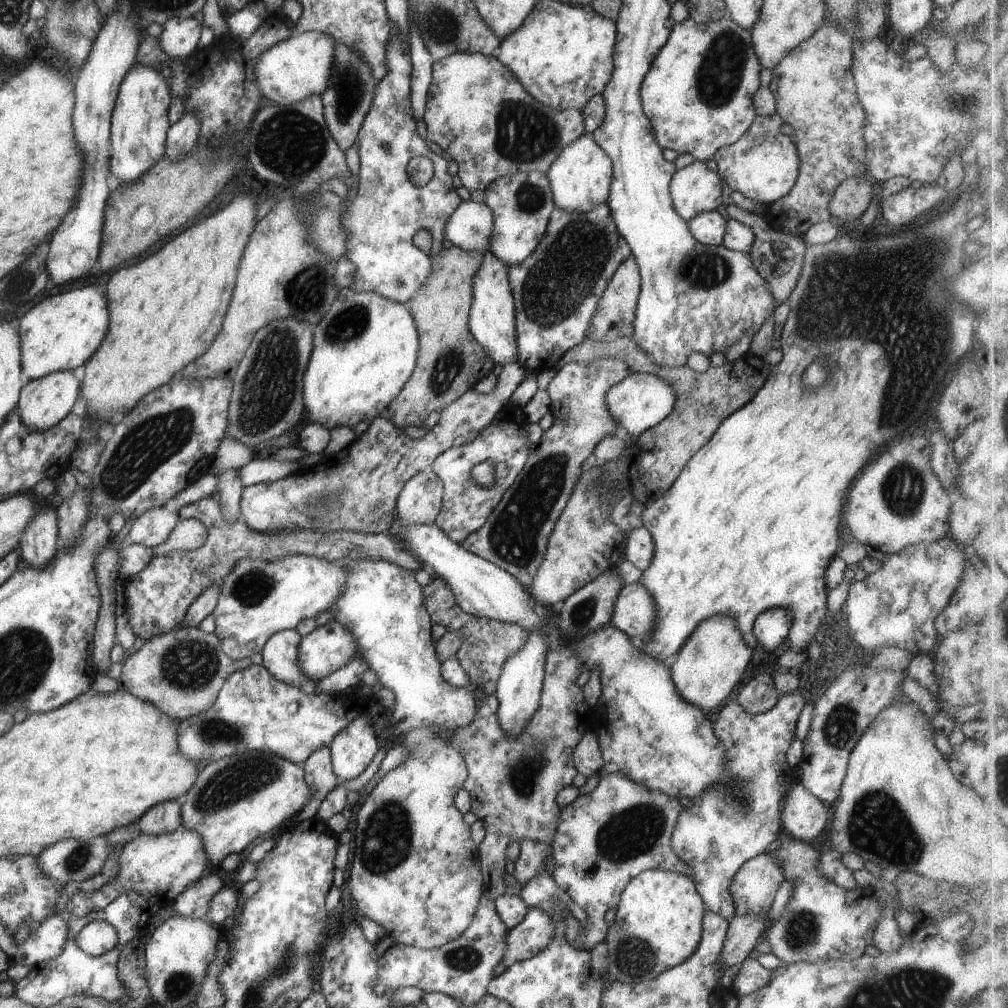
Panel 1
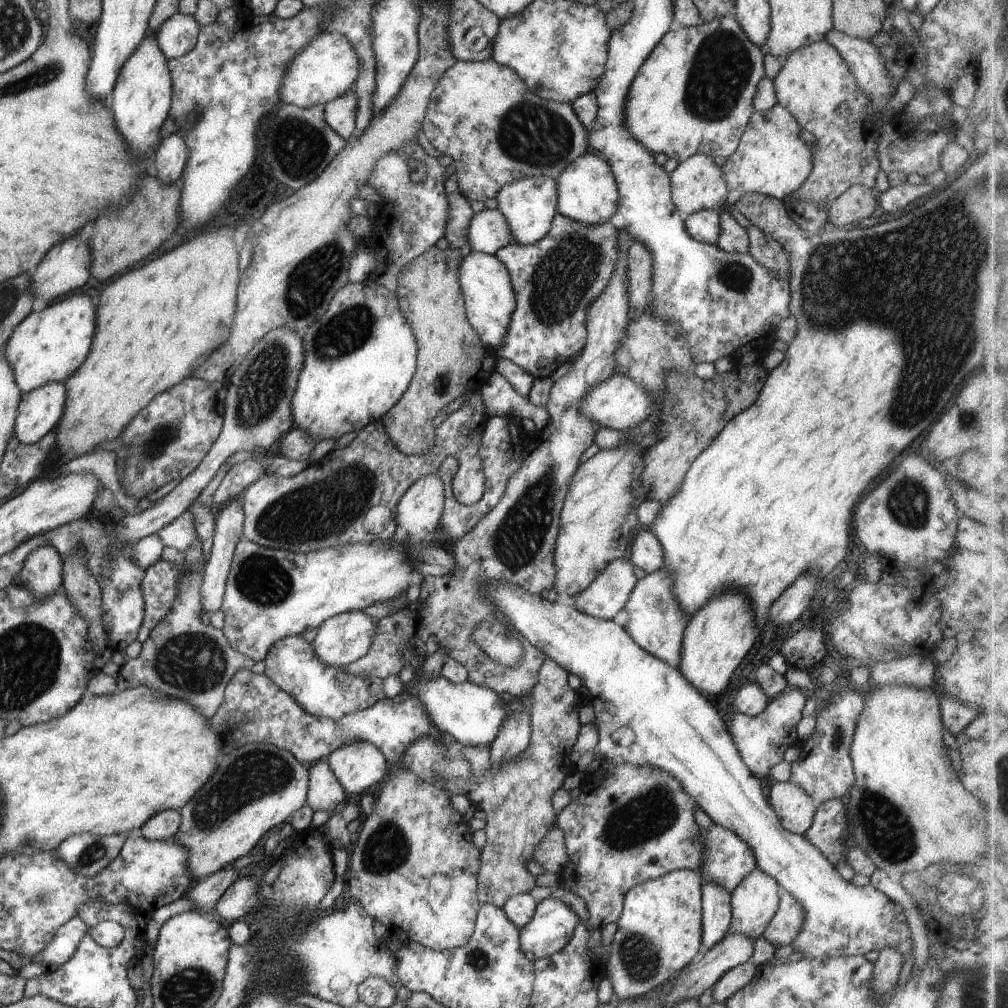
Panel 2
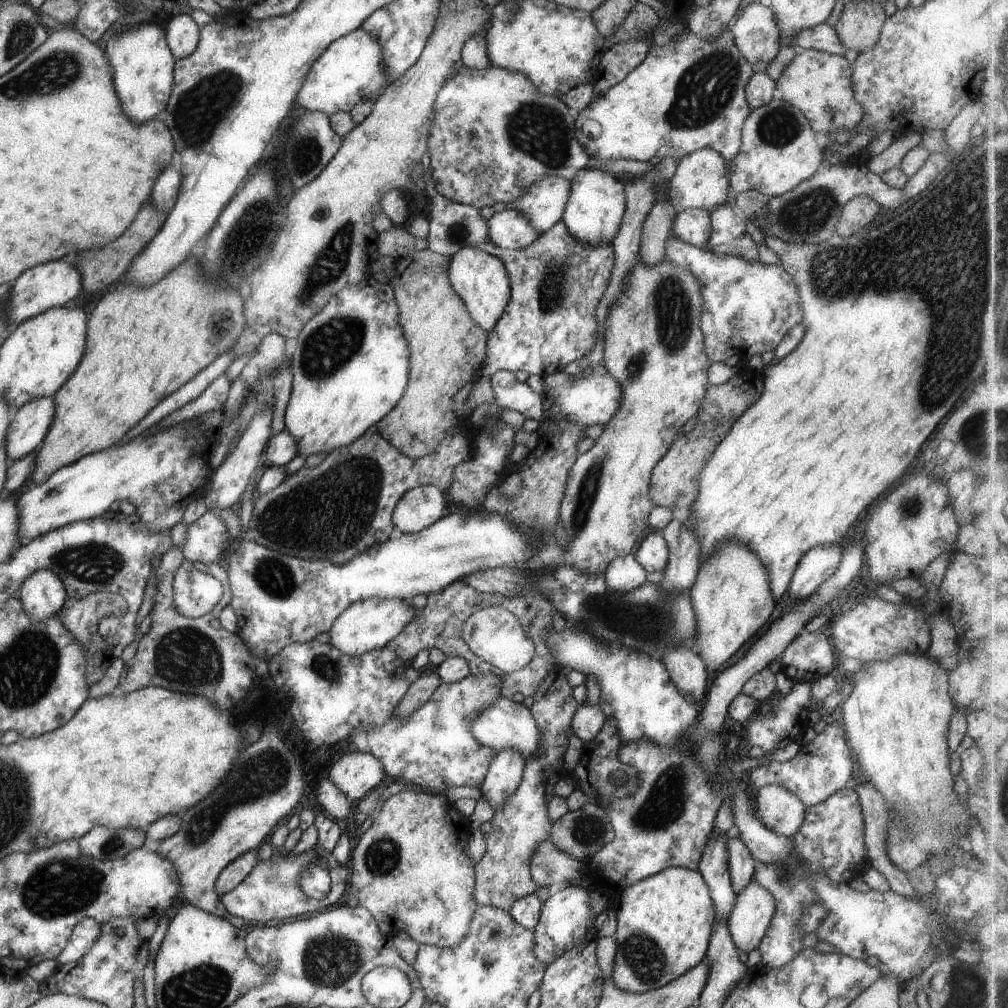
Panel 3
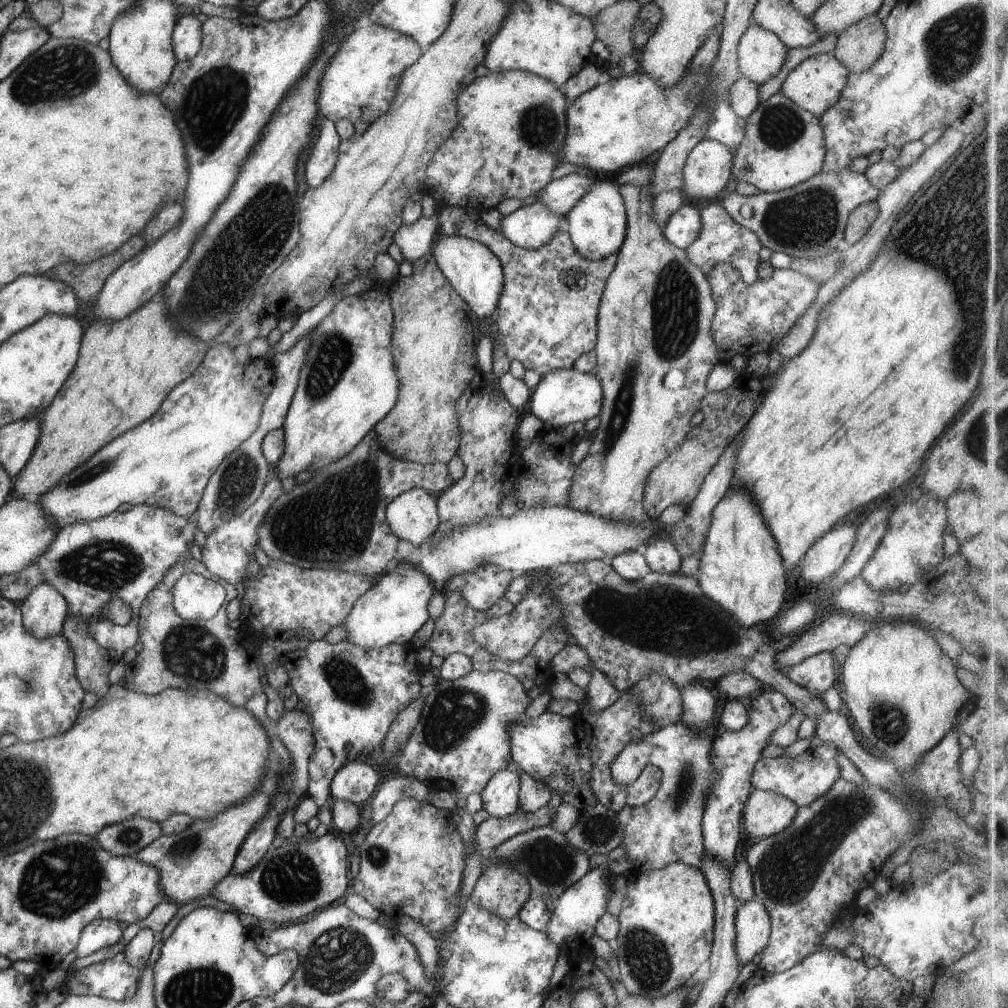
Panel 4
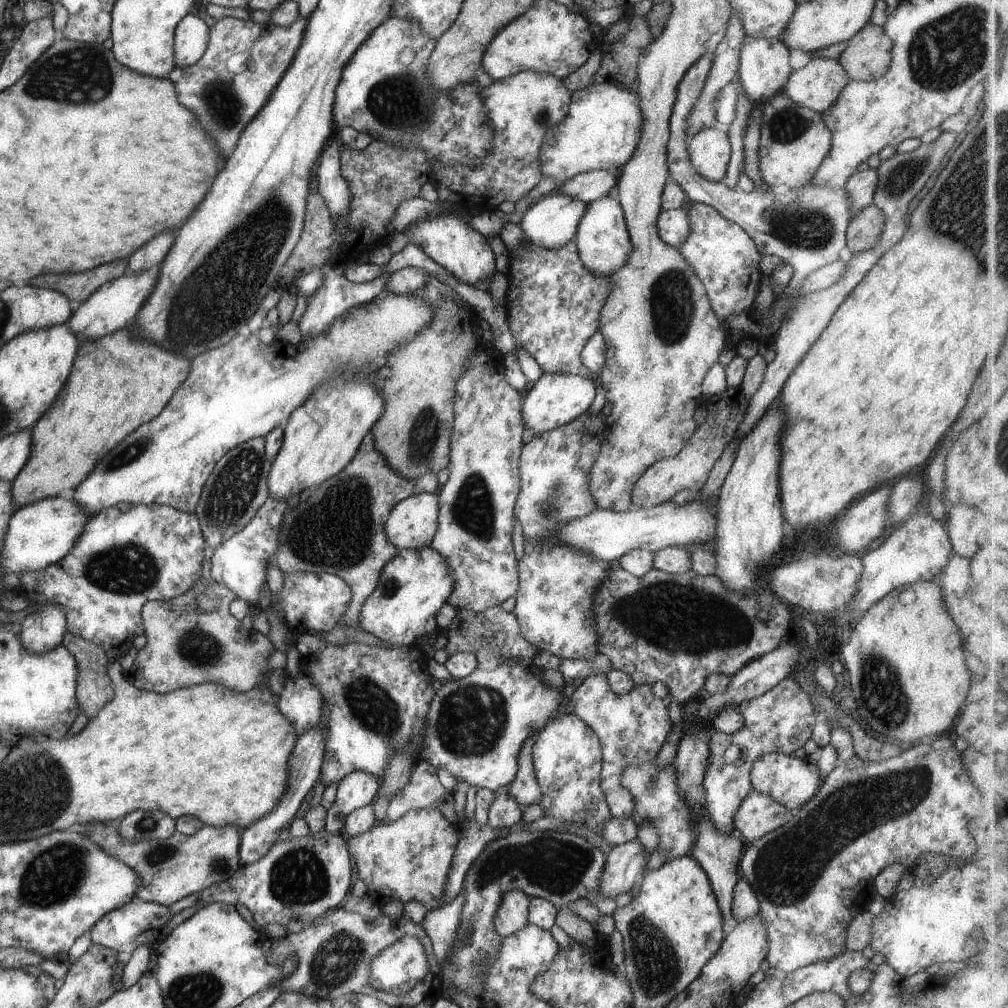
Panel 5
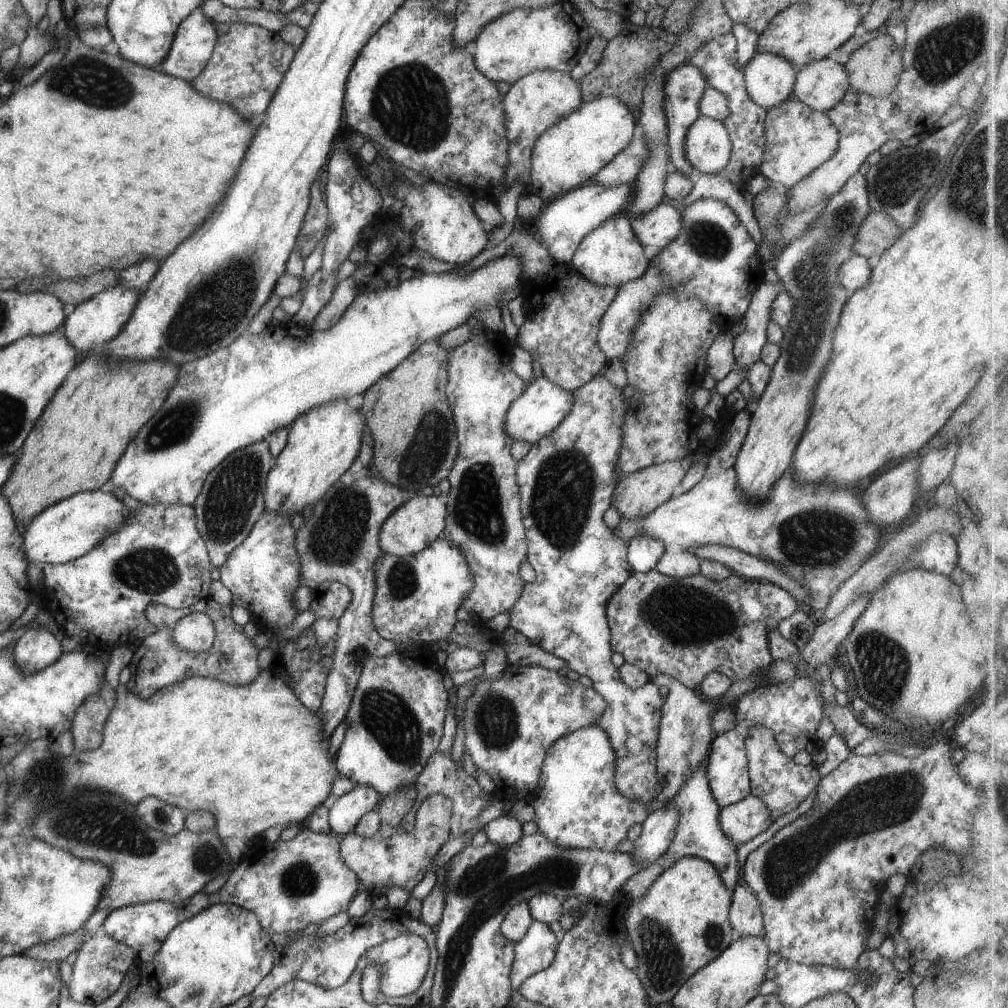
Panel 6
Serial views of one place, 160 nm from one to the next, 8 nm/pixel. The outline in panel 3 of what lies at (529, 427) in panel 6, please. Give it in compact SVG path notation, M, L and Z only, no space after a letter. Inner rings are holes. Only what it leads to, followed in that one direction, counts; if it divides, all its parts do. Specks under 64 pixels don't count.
M603 370L580 377L569 375L566 371L556 371L543 377L543 386L545 391L543 397L547 403L554 402L564 418L583 427L604 426L614 416L621 403L622 391L618 381Z

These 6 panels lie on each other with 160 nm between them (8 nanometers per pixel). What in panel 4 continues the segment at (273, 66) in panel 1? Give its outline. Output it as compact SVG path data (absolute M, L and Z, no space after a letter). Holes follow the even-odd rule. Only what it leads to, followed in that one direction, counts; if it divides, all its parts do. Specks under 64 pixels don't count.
M374 22L370 26L352 30L321 75L317 97L320 116L332 122L348 119L370 126L380 115L389 111L404 70L414 64L423 51L412 37Z

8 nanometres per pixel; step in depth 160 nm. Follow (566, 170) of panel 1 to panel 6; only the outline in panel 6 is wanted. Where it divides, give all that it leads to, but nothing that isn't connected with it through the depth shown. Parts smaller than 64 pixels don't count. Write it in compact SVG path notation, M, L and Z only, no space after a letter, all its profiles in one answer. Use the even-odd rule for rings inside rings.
M622 214L605 220L583 238L573 254L571 266L598 286L620 288L623 284L640 278L646 272L649 262L644 255L644 247L632 230L631 221Z

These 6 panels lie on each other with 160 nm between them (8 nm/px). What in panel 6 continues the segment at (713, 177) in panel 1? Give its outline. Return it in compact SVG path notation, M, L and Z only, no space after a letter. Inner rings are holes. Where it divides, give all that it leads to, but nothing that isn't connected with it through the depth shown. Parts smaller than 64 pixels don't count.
M699 115L688 127L684 154L697 173L716 174L728 164L731 152L730 135L723 122Z

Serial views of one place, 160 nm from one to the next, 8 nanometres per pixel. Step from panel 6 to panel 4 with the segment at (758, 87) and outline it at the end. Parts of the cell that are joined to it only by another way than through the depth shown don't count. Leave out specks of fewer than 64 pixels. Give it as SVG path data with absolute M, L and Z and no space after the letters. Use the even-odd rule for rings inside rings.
M751 24L737 49L741 76L760 86L780 72L789 48L772 31Z

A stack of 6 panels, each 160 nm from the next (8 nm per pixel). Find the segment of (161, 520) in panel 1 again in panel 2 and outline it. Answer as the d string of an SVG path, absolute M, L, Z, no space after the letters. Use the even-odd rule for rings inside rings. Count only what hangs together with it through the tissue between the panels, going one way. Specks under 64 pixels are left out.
M190 509L183 512L169 525L161 528L157 533L166 547L176 548L182 552L186 552L192 546L192 542L199 539Z

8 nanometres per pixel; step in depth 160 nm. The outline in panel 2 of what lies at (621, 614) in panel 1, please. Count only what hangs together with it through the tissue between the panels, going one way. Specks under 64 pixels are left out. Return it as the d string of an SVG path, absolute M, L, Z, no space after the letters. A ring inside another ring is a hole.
M662 567L660 570L647 574L645 578L639 579L630 593L624 610L628 614L628 620L623 627L634 642L652 656L678 669L683 651L683 632L689 618L685 616L684 609L681 609L674 594L672 573L669 573L666 567Z

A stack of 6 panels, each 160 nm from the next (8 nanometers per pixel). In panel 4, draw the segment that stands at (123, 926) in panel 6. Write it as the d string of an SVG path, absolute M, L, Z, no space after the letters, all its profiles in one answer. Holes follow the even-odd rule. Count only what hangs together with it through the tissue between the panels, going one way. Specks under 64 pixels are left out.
M98 919L92 921L90 925L87 926L86 929L83 930L83 934L80 937L79 944L76 945L74 952L78 957L90 956L90 954L94 954L100 948L104 948L106 946L114 946L114 944L118 944L120 940L122 940L122 928L118 925L120 922L110 919Z

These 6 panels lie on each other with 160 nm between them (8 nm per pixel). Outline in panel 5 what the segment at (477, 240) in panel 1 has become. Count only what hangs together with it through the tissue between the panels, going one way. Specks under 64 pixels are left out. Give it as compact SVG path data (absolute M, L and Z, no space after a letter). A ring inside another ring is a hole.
M552 192L549 195L543 195L534 204L530 205L520 222L520 228L526 235L526 240L545 249L560 249L569 242L575 242L578 223L589 203L585 203L580 199L571 197L570 195Z

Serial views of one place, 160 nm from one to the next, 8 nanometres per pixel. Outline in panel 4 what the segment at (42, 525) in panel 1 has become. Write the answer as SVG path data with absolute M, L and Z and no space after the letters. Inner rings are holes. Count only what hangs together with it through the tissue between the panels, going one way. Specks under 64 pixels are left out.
M50 583L32 588L22 606L24 626L37 639L62 635L70 610L67 599Z

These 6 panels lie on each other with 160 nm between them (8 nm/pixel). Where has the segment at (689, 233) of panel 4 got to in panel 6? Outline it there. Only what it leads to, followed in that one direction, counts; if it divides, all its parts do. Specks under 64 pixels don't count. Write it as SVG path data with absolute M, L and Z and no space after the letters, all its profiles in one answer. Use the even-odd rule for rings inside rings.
M660 203L634 218L631 227L640 244L644 248L656 246L661 249L678 237L682 226L680 210L680 205Z

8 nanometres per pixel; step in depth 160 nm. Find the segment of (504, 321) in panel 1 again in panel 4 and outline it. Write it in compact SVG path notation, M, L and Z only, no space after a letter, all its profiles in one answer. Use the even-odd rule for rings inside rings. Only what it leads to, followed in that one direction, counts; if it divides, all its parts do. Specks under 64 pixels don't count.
M444 235L433 242L430 254L452 288L466 301L478 320L481 322L482 318L492 318L490 316L497 309L504 284L504 273L500 259L488 246L460 235Z

